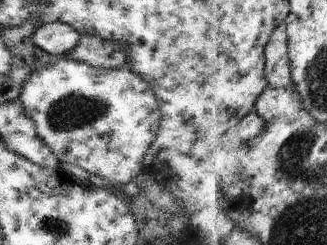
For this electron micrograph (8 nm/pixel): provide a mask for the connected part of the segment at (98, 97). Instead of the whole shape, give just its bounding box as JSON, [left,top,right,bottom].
[18,58,161,187]

